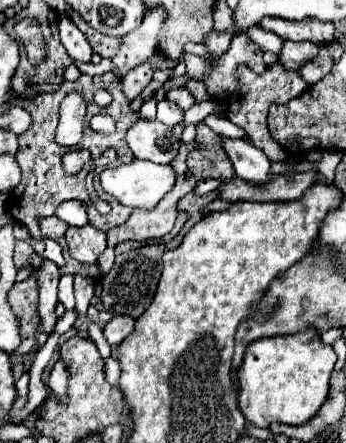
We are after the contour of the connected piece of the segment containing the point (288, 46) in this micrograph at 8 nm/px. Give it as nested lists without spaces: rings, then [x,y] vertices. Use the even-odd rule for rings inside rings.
[[[284,42],[280,54],[278,54],[278,62],[286,68],[286,70],[298,70],[302,64],[310,62],[316,54],[318,54],[320,46],[312,44],[312,42]]]

